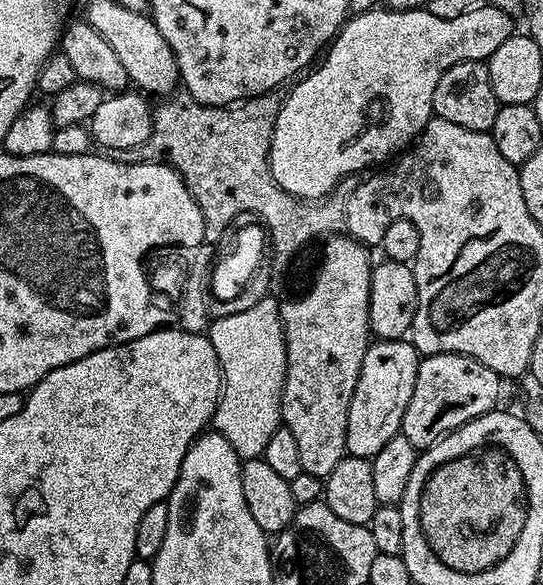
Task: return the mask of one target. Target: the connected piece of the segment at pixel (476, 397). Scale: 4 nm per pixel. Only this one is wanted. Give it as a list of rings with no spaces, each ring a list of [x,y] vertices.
[[[428,354],[417,368],[417,384],[413,384],[413,396],[409,399],[409,408],[405,408],[401,432],[416,448],[429,447],[449,432],[461,428],[469,420],[496,409],[500,405],[499,385],[499,374],[485,368],[485,364],[477,360],[466,358],[463,354]]]

